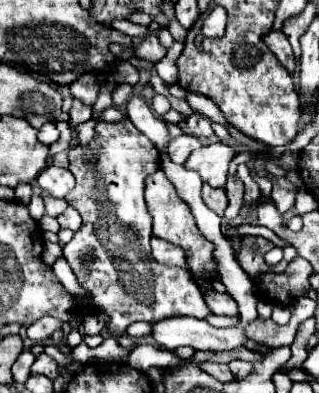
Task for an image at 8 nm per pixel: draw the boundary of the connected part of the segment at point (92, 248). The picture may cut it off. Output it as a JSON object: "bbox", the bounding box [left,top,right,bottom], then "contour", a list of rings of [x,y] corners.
{"bbox":[64,118,212,338],"contour":[[[128,118],[122,122],[98,122],[94,140],[88,146],[72,148],[68,154],[70,166],[68,170],[76,178],[76,186],[72,192],[64,196],[68,206],[76,208],[84,218],[82,228],[74,234],[74,238],[64,246],[64,256],[72,266],[80,286],[84,286],[92,298],[88,298],[86,312],[106,312],[110,322],[110,334],[114,338],[122,336],[124,330],[132,322],[158,322],[170,316],[194,316],[208,318],[212,310],[208,310],[199,286],[192,280],[190,273],[177,266],[158,264],[150,254],[150,238],[152,238],[152,216],[148,214],[144,202],[144,180],[158,168],[160,152],[152,144],[148,136],[144,136]]]}

